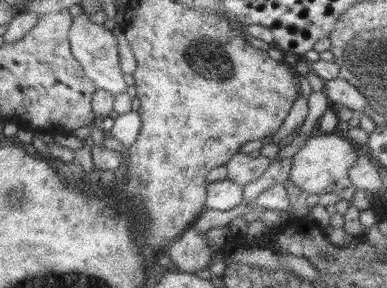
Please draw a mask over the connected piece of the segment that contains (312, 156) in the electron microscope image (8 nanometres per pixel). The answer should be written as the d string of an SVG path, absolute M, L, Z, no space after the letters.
M338 131L308 138L305 146L294 151L289 178L310 195L323 195L330 192L340 194L342 199L352 202L356 187L350 181L349 173L358 160L358 147Z

